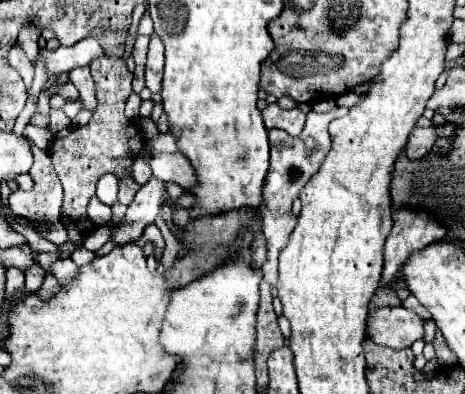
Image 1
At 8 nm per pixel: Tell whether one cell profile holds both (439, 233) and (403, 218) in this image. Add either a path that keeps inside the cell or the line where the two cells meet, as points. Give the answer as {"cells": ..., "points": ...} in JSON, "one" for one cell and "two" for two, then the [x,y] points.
{"cells":"one","points":[[418,215]]}

